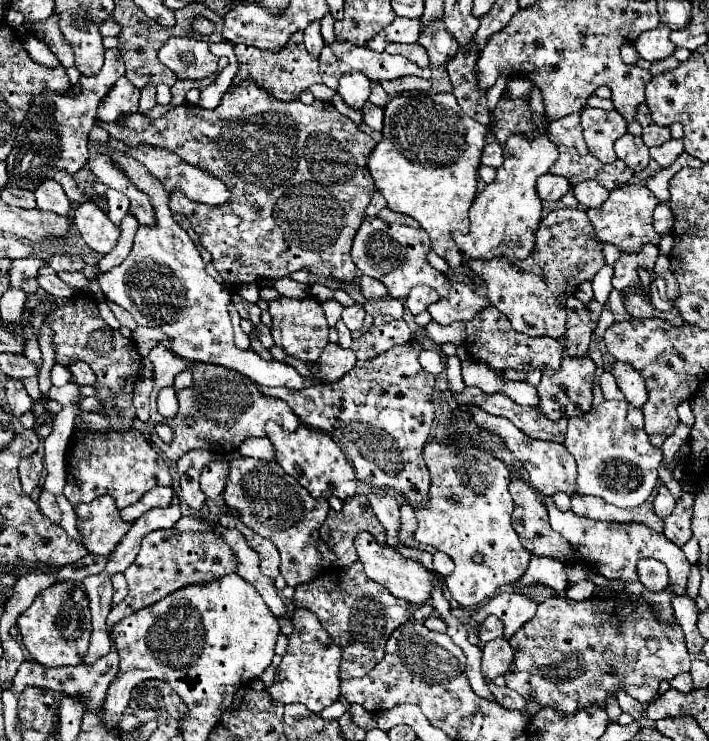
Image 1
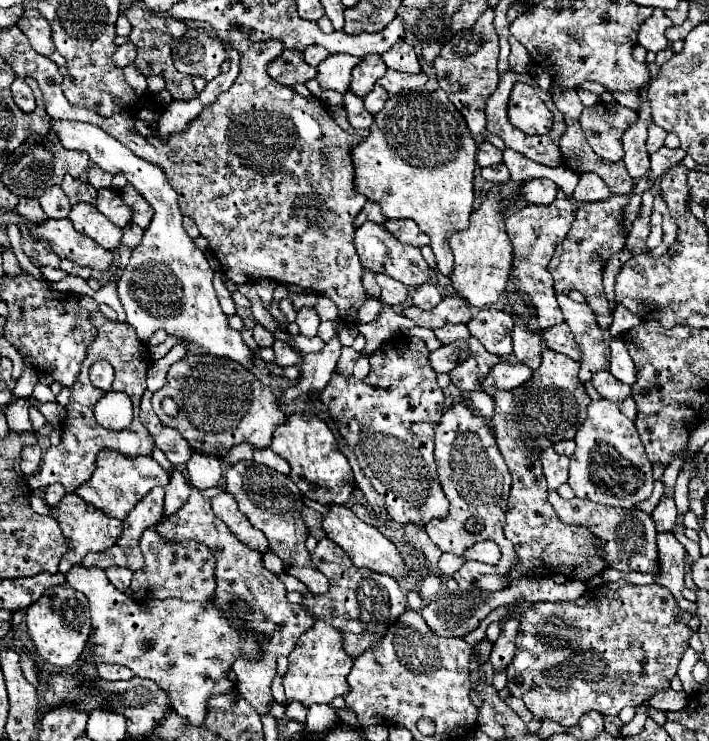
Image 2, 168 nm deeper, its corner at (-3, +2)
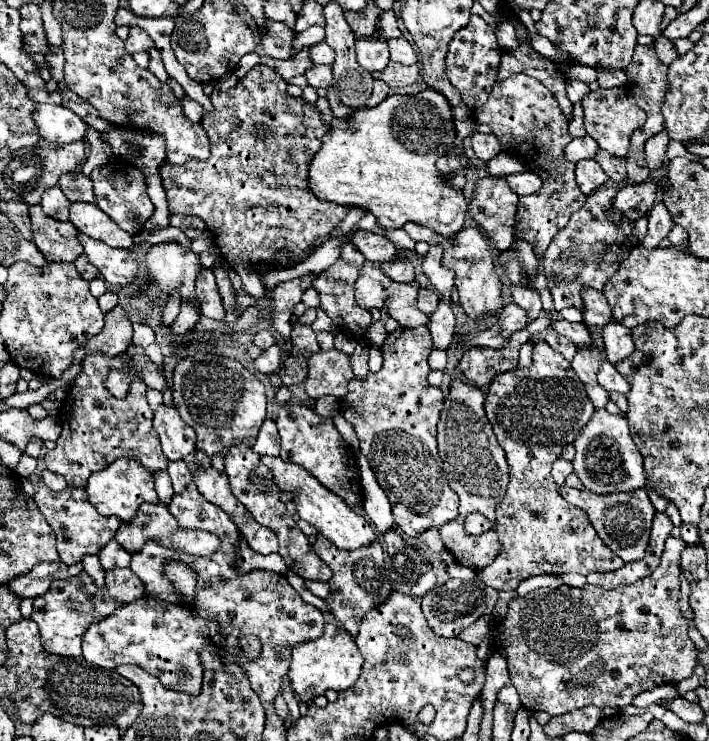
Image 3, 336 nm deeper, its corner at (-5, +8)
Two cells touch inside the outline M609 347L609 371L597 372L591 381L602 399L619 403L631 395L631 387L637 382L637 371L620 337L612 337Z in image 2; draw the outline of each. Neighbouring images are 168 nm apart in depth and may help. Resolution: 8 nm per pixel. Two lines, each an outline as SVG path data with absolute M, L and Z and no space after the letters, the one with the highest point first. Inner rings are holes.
M612 337L609 342L609 371L624 384L634 387L637 382L636 366L620 337Z
M606 369L594 374L591 381L602 399L610 400L614 403L622 402L632 393L631 386L614 378L610 371L606 371Z

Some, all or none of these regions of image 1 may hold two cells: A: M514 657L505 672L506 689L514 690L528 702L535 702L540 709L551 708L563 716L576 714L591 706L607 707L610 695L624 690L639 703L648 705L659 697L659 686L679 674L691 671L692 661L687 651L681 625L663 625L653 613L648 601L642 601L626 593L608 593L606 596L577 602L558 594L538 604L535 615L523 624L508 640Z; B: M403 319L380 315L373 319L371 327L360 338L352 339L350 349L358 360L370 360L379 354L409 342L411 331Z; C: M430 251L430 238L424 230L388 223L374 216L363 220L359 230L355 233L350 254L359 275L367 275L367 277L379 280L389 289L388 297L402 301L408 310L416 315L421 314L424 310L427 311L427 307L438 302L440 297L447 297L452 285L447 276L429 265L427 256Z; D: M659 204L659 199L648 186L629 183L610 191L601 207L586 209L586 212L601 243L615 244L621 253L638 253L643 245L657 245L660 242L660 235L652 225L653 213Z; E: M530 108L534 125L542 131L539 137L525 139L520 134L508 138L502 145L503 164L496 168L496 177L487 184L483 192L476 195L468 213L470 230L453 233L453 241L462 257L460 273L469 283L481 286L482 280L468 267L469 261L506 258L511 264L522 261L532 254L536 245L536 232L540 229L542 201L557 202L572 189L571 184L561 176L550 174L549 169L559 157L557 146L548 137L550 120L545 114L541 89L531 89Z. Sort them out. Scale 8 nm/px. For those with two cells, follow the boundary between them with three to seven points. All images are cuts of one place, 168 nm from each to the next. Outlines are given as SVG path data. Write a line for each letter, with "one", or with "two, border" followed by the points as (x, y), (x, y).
A: one
B: one
C: two, border (440, 296), (428, 285), (419, 283), (406, 294), (403, 301)
D: one
E: two, border (548, 173), (543, 173), (535, 181), (534, 188), (541, 201)

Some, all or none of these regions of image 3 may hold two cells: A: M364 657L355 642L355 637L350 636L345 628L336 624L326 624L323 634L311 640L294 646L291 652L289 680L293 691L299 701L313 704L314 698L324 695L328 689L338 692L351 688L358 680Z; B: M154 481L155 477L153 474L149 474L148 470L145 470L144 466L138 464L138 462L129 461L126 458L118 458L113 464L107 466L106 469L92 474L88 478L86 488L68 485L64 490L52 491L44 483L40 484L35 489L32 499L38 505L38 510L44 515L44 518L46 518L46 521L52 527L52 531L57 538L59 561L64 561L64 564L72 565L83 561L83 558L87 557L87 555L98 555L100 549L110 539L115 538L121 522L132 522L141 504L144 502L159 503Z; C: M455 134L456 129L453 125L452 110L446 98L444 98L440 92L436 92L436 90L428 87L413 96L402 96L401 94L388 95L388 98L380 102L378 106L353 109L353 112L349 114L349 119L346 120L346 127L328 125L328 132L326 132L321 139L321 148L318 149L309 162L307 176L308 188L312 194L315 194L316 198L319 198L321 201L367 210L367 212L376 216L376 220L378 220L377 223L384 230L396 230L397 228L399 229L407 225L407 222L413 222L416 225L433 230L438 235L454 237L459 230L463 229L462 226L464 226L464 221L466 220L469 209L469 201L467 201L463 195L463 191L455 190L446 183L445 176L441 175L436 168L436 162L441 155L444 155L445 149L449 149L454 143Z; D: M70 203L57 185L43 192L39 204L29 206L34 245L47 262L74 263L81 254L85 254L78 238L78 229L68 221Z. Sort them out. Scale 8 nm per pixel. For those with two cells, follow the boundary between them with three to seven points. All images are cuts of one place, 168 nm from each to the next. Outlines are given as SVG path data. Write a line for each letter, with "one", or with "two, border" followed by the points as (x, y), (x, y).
A: one
B: two, border (85, 488), (86, 498), (102, 515), (115, 515), (121, 521)
C: one
D: two, border (39, 203), (42, 211), (48, 216), (56, 220), (67, 221)

